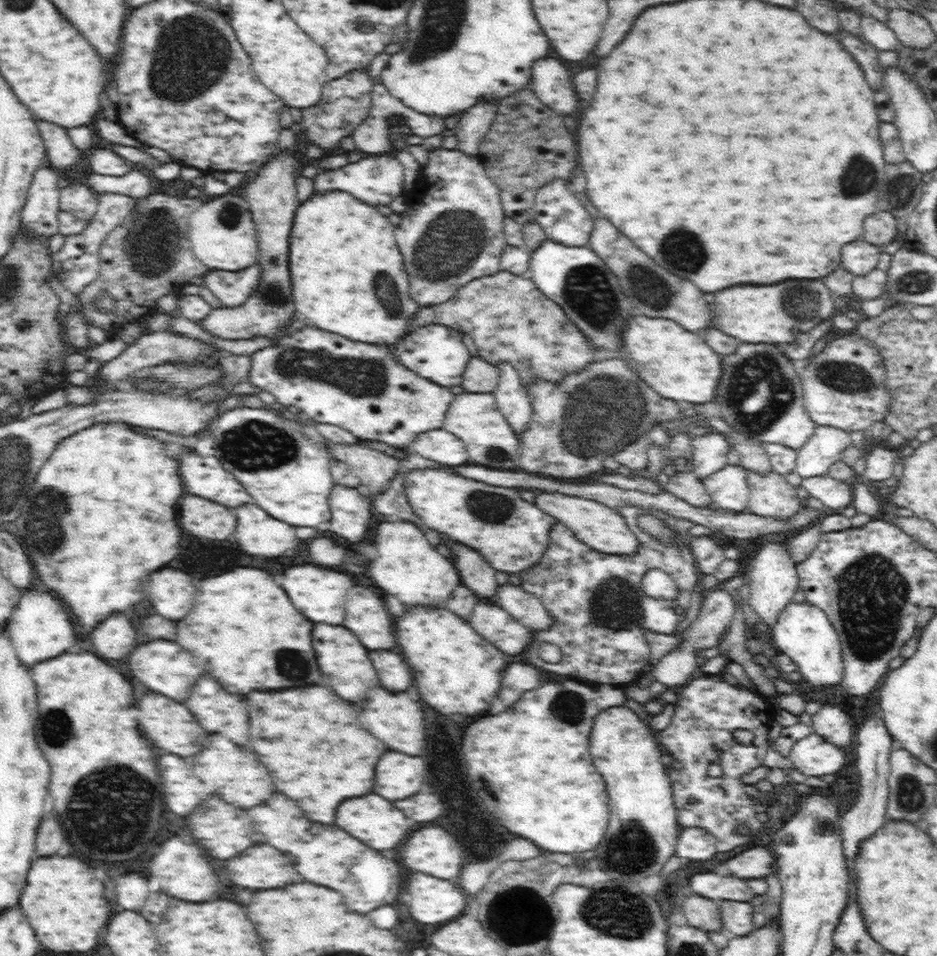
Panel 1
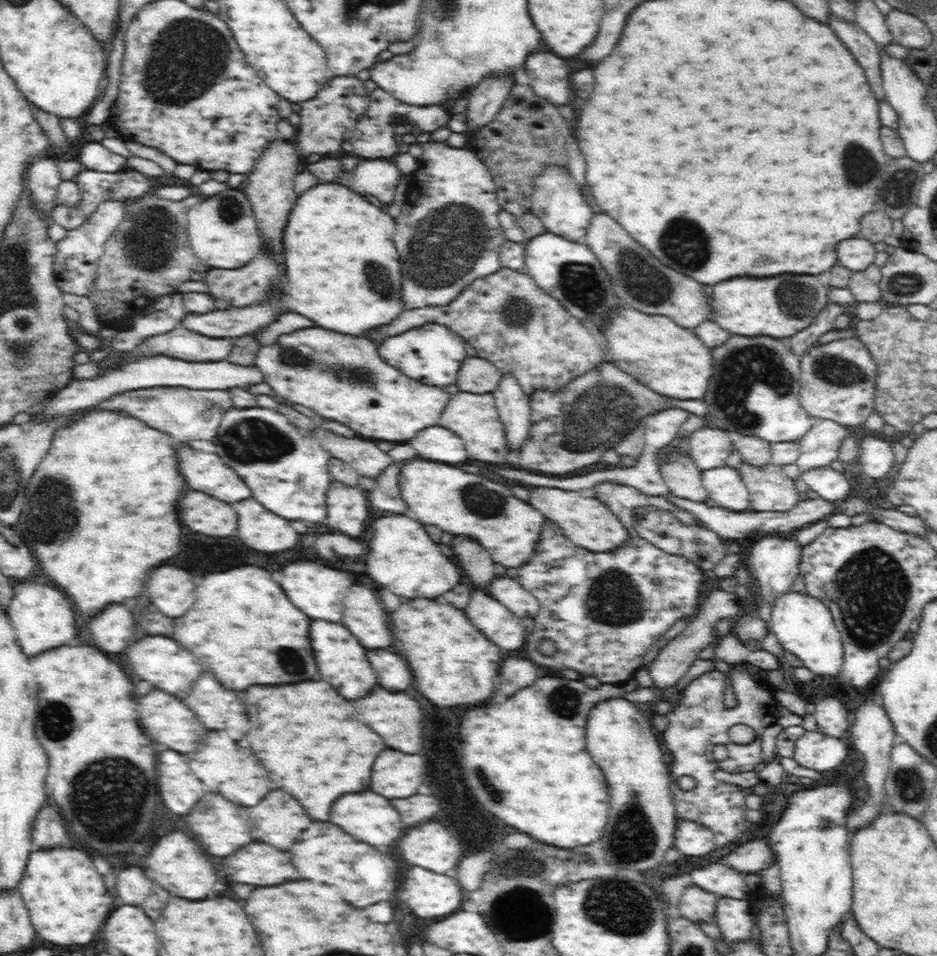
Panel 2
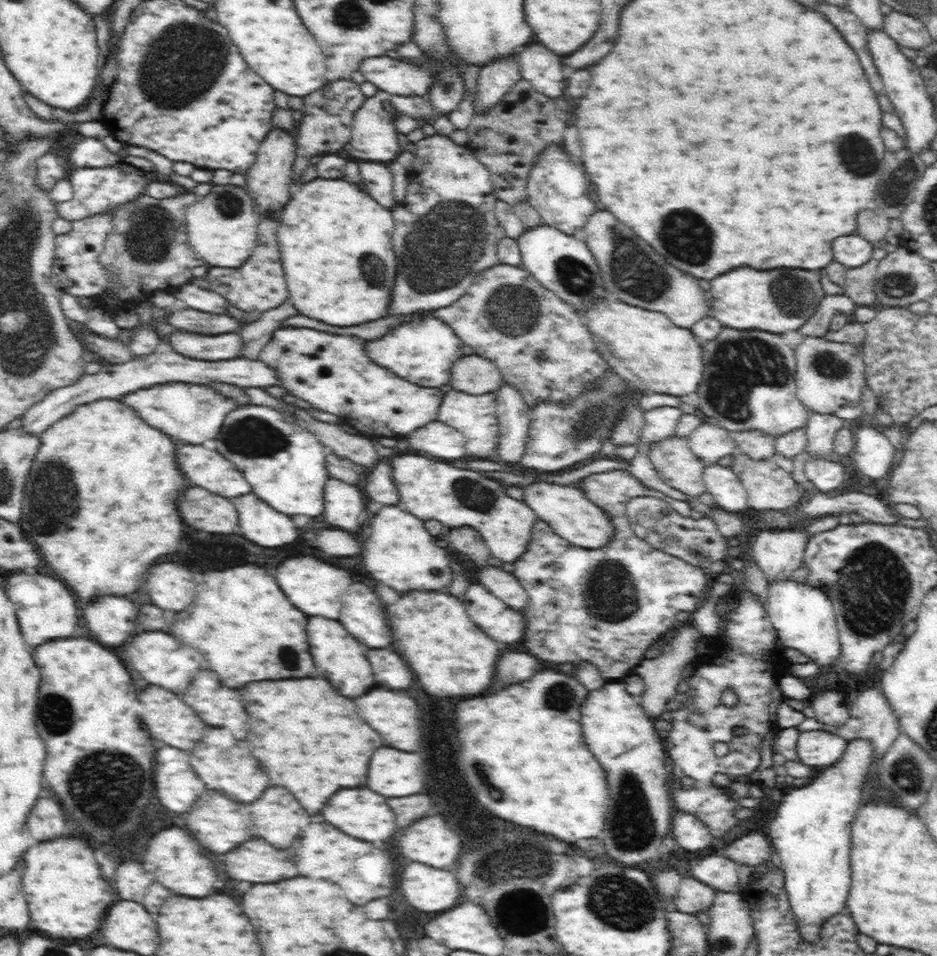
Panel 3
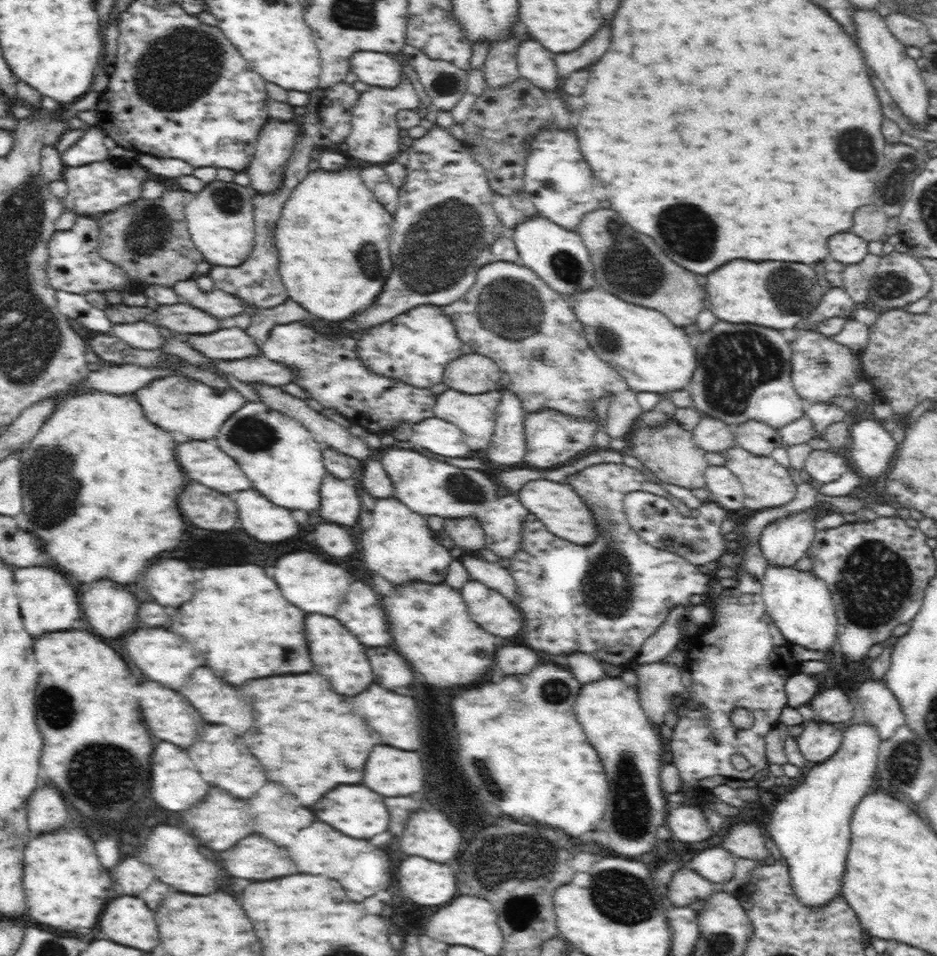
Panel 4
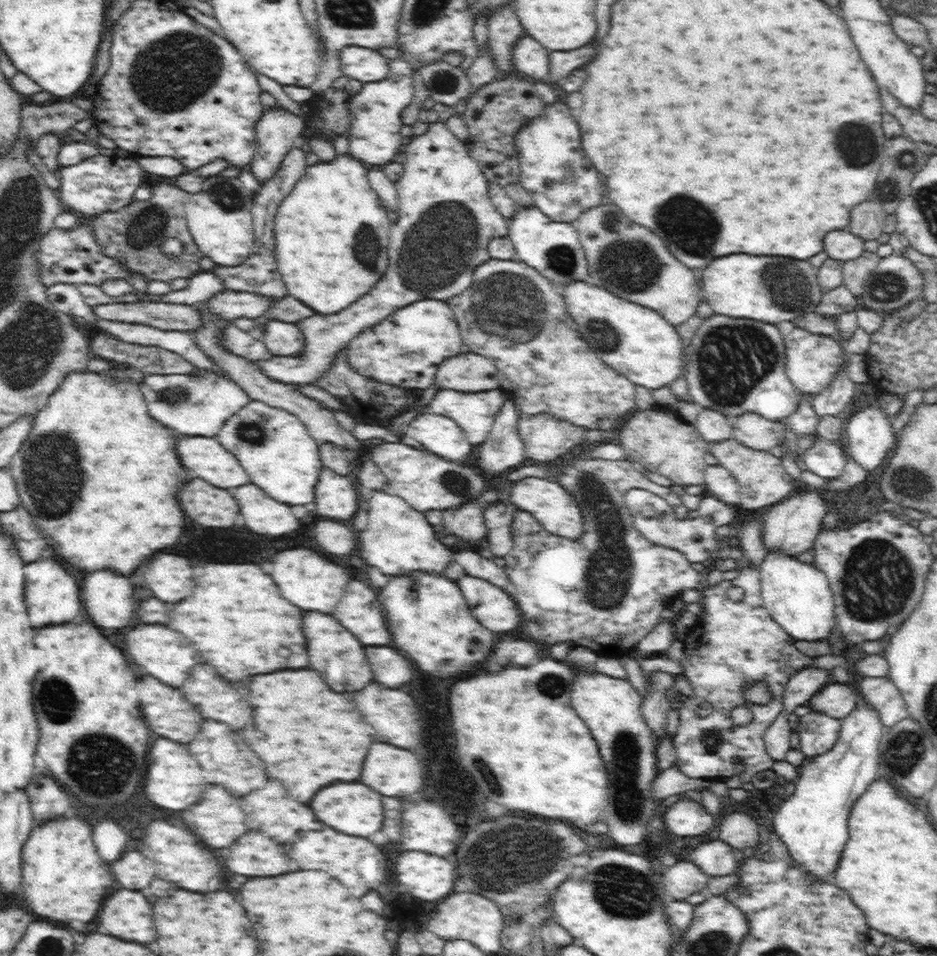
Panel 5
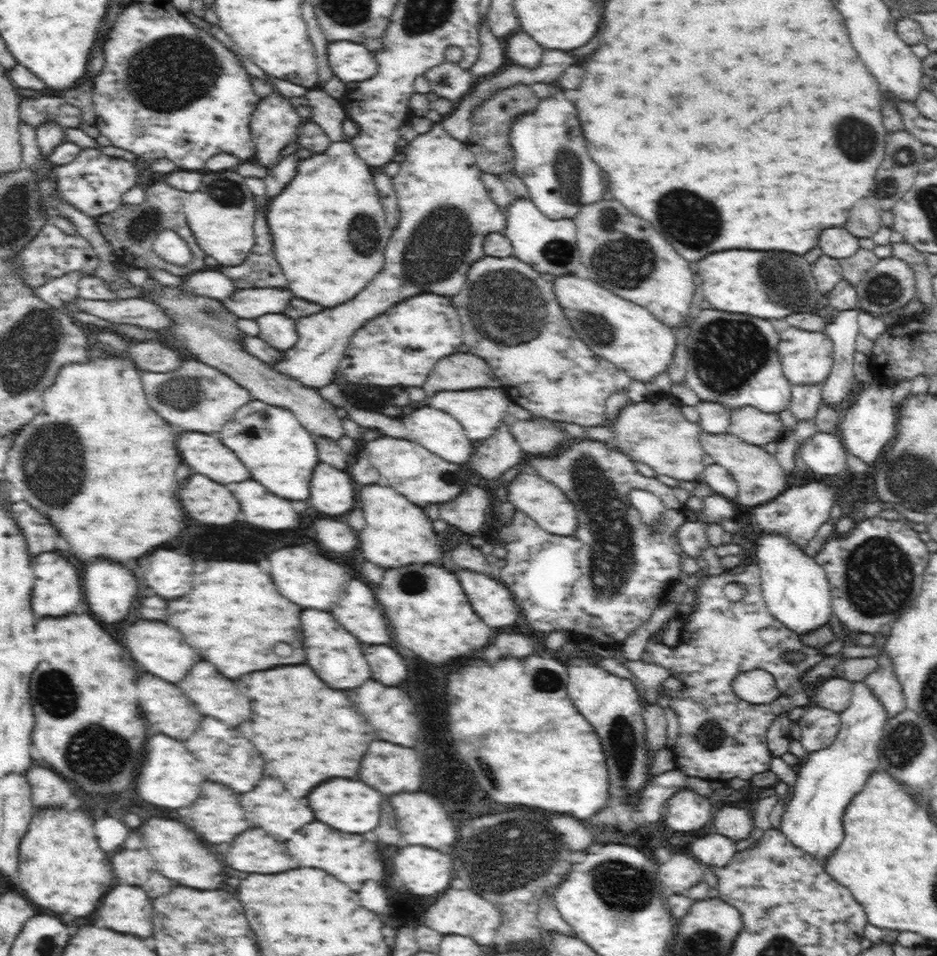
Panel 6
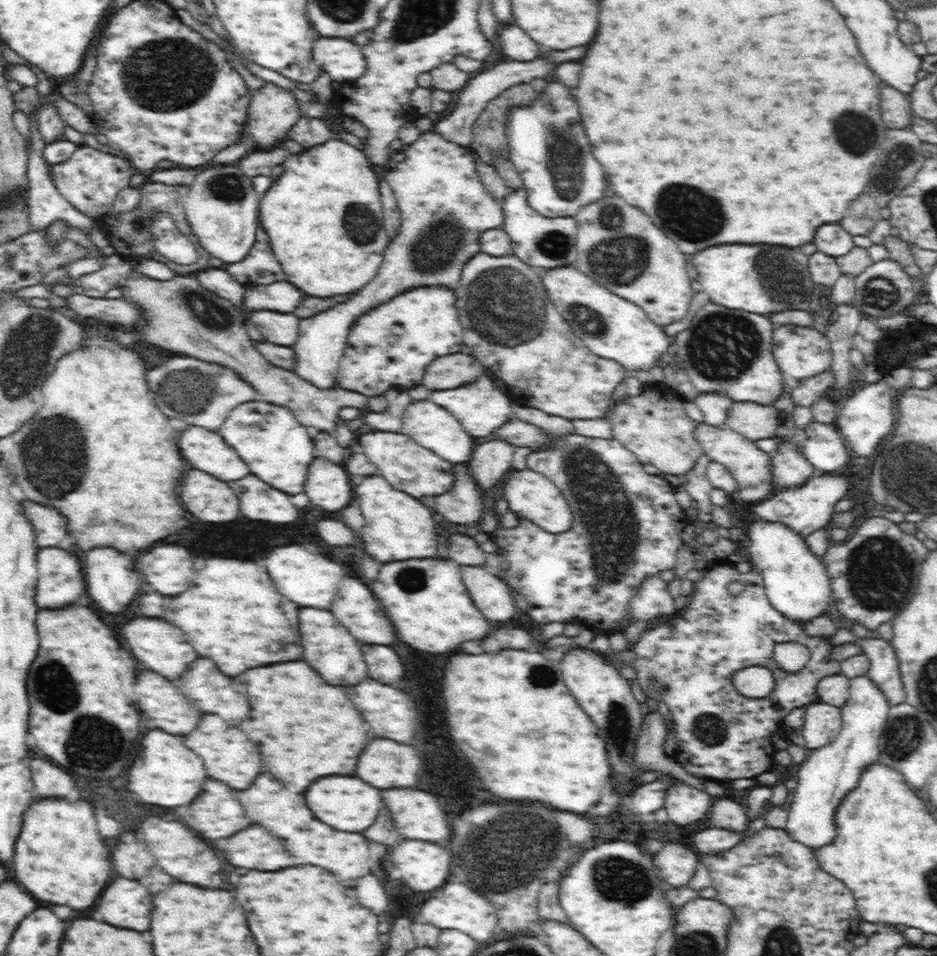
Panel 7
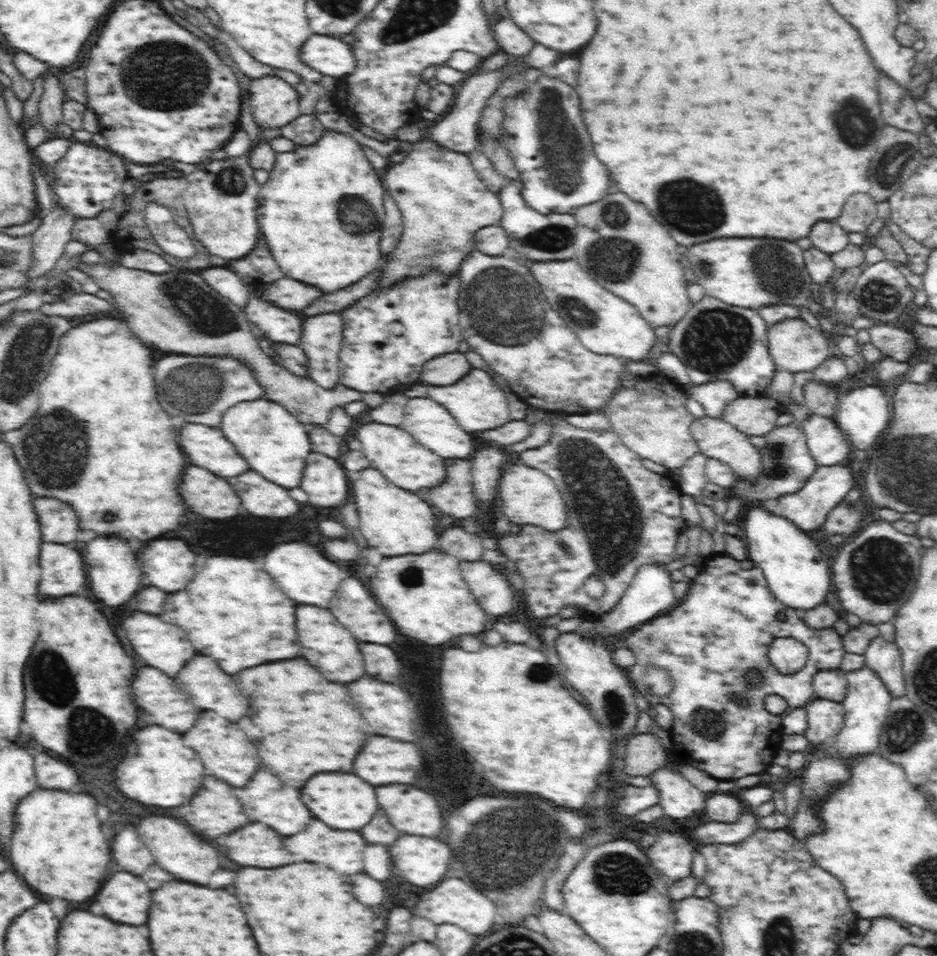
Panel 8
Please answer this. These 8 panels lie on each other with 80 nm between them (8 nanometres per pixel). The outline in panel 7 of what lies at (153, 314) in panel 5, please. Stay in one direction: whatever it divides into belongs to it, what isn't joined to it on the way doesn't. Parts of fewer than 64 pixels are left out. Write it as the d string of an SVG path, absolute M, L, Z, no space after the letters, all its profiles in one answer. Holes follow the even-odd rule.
M71 294L66 297L64 306L46 308L64 314L63 310L70 310L80 317L100 318L106 322L118 324L130 324L135 326L142 322L142 309L131 301L122 299L92 298L84 294Z

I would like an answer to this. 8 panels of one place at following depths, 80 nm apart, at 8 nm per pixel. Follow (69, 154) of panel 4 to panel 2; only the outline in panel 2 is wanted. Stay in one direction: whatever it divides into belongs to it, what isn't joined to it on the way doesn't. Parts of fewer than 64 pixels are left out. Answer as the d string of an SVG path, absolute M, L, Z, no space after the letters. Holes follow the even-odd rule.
M91 140L80 144L74 158L86 170L118 172L128 168L124 156L110 152L103 144L98 144L98 141Z

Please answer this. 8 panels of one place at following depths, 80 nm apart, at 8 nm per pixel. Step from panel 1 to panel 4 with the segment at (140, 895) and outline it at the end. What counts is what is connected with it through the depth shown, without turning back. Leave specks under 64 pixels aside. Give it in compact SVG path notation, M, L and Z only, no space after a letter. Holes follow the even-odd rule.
M130 856L130 858L122 858L122 862L118 862L114 866L112 876L120 884L120 888L122 888L124 894L138 896L156 878L152 870L149 864L144 864L138 858Z

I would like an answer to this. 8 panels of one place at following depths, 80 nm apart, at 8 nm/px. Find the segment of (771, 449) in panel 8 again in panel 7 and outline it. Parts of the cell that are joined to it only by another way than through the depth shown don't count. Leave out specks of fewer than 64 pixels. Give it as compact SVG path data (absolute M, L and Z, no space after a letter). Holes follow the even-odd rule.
M775 438L776 450L768 453L774 473L774 492L802 486L816 470L792 438Z

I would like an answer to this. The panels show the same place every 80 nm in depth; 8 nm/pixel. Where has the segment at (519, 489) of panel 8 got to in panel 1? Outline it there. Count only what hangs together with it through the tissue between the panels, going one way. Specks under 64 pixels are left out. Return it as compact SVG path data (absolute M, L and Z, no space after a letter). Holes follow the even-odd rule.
M536 491L535 494L534 504L544 508L544 512L548 512L550 516L566 526L580 543L604 554L634 555L638 550L639 542L627 526L627 520L613 508L595 500L588 500L581 496L568 496L561 492Z

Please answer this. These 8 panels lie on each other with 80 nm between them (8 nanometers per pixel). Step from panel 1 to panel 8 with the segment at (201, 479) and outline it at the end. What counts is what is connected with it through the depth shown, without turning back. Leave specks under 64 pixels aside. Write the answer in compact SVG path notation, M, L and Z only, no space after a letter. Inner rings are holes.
M184 424L184 428L179 428L178 432L180 432L178 444L182 448L182 453L190 460L190 464L202 466L202 468L214 472L220 478L238 476L238 474L250 469L245 458L238 454L237 448L225 438L225 434L222 434L222 431L218 428L206 428L202 424Z

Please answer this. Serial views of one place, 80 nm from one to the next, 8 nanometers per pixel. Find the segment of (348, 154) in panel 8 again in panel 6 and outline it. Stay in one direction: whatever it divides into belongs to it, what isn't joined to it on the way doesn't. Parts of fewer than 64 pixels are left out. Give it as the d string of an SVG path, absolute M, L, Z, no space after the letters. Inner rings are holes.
M348 140L331 141L324 152L297 158L295 176L296 180L292 178L288 182L292 188L286 187L288 192L284 192L284 196L276 194L267 201L266 220L274 238L274 256L288 280L288 288L294 292L293 296L320 304L324 309L333 308L354 298L379 274L385 262L383 250L386 250L392 230L386 225L384 208L376 185L372 184L372 170Z

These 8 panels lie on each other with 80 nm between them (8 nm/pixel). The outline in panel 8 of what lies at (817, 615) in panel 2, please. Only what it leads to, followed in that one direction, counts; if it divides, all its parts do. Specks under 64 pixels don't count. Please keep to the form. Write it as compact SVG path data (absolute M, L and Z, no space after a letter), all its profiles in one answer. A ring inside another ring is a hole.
M754 507L754 510L748 512L744 521L746 522L747 556L756 567L761 568L772 594L780 602L797 611L808 611L808 608L815 608L818 604L824 603L824 598L830 592L831 572L826 555L820 551L822 545L813 540L806 531L802 531L792 520L771 514L765 507Z

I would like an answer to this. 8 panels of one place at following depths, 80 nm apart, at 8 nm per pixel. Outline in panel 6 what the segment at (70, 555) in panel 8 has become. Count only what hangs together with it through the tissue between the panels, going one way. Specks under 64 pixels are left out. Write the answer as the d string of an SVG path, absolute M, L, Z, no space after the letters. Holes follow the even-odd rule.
M56 550L40 552L32 559L33 588L31 590L31 607L36 618L38 616L64 616L68 612L84 612L84 594L80 586L80 568L72 564L68 557Z

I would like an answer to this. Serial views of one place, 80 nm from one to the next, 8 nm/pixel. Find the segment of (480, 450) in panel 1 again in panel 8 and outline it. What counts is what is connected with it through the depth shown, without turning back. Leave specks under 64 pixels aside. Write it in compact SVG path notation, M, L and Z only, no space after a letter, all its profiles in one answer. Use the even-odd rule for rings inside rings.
M470 366L470 370L448 386L427 386L427 397L448 409L450 415L466 432L483 432L510 421L508 400L502 388L488 371Z

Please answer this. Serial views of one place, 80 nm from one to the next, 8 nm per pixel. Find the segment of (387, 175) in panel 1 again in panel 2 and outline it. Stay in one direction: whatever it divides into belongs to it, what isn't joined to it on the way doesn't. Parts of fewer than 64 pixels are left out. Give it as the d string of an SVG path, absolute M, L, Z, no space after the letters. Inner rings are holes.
M364 159L364 162L359 162L352 172L344 172L334 181L337 181L338 185L352 189L352 192L364 197L378 198L378 202L388 205L392 202L400 182L400 173L392 162Z

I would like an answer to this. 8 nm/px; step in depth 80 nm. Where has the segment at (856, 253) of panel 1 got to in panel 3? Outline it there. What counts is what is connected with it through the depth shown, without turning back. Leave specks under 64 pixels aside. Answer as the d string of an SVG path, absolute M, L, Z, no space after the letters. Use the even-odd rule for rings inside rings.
M848 234L840 236L832 243L833 260L852 268L862 266L872 258L873 243L860 235Z

